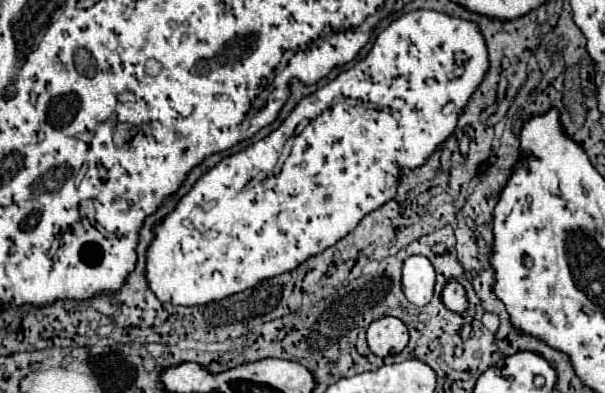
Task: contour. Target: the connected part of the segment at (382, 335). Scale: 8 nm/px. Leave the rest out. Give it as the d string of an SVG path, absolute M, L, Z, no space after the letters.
M385 316L375 320L367 330L367 344L375 356L399 354L409 342L409 332L399 318Z

